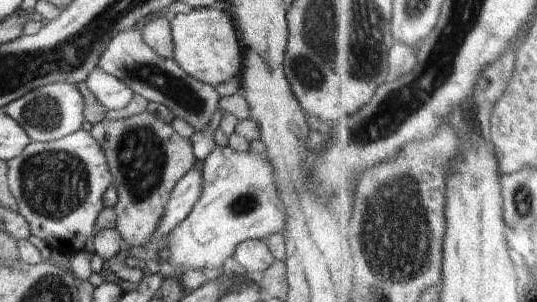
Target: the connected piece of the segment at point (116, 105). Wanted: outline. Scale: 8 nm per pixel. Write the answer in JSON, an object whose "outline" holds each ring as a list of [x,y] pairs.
{"outline":[[[97,67],[89,72],[85,84],[107,111],[118,112],[127,107],[135,96],[133,90],[123,80],[110,76]]]}

